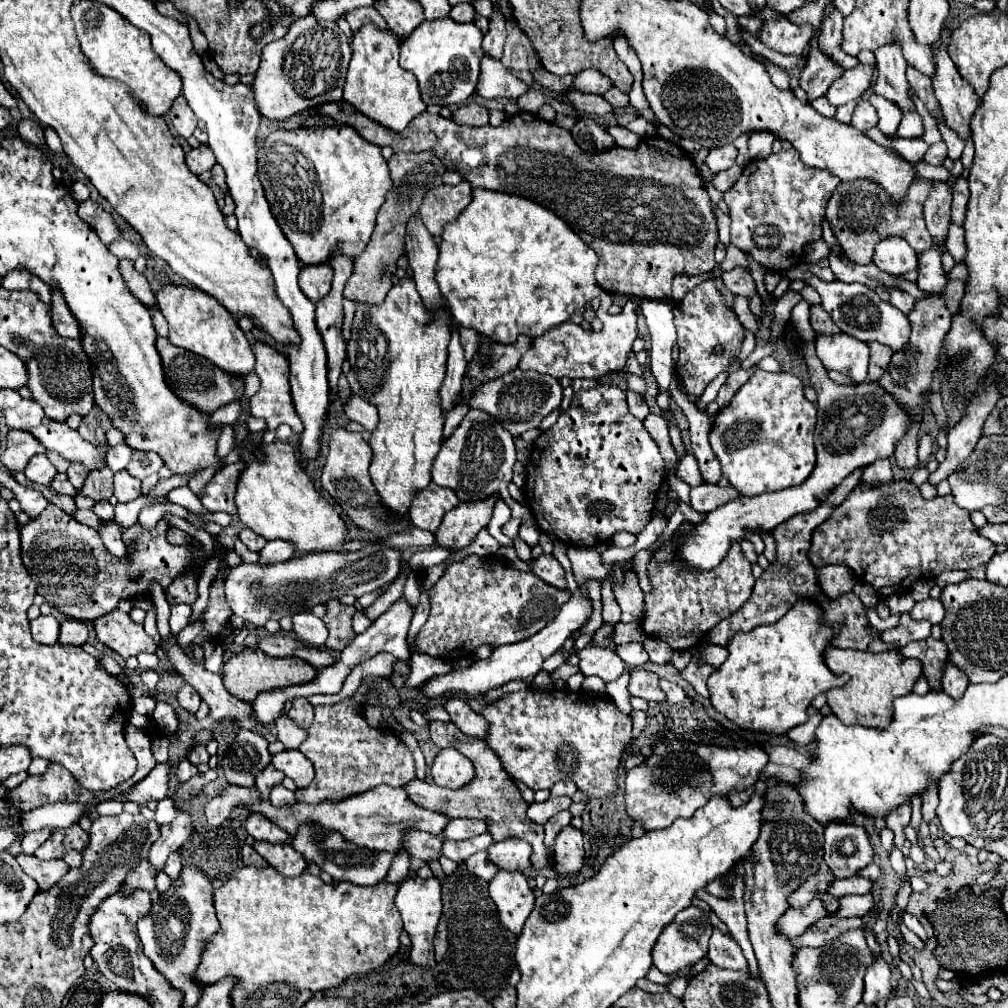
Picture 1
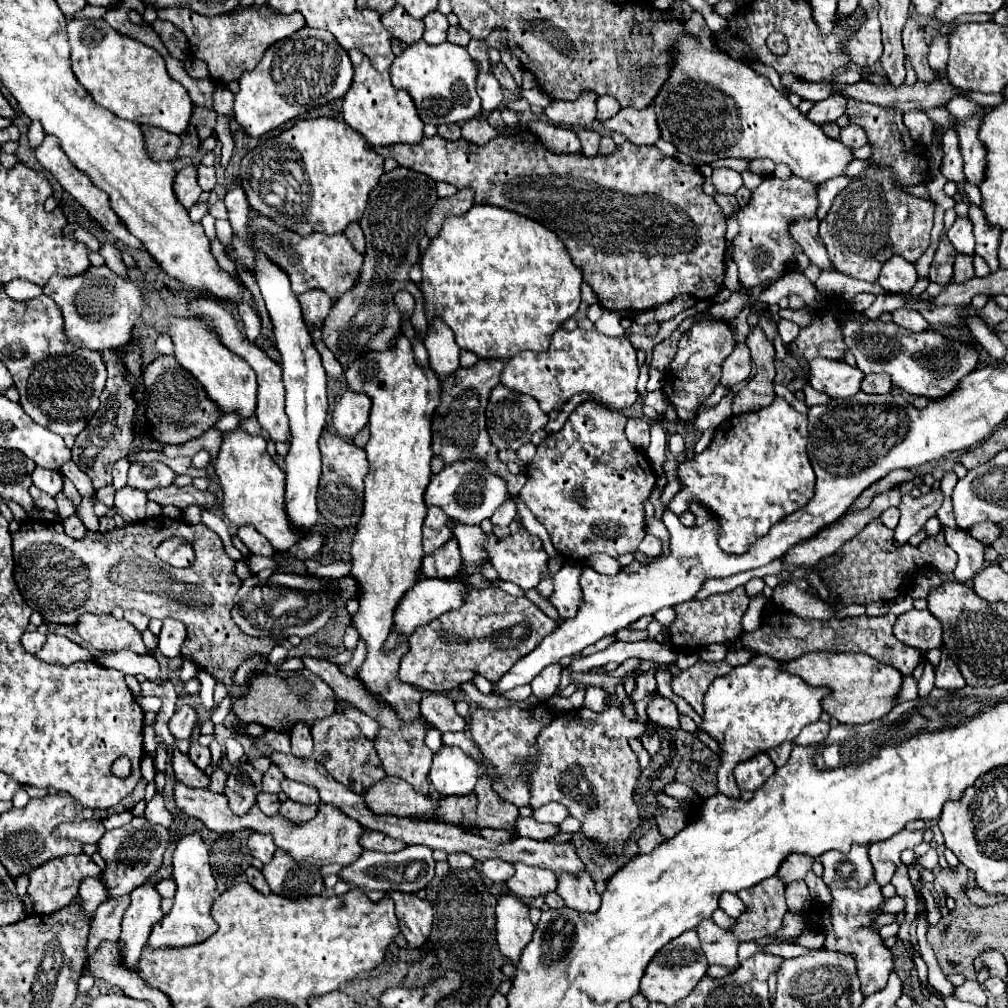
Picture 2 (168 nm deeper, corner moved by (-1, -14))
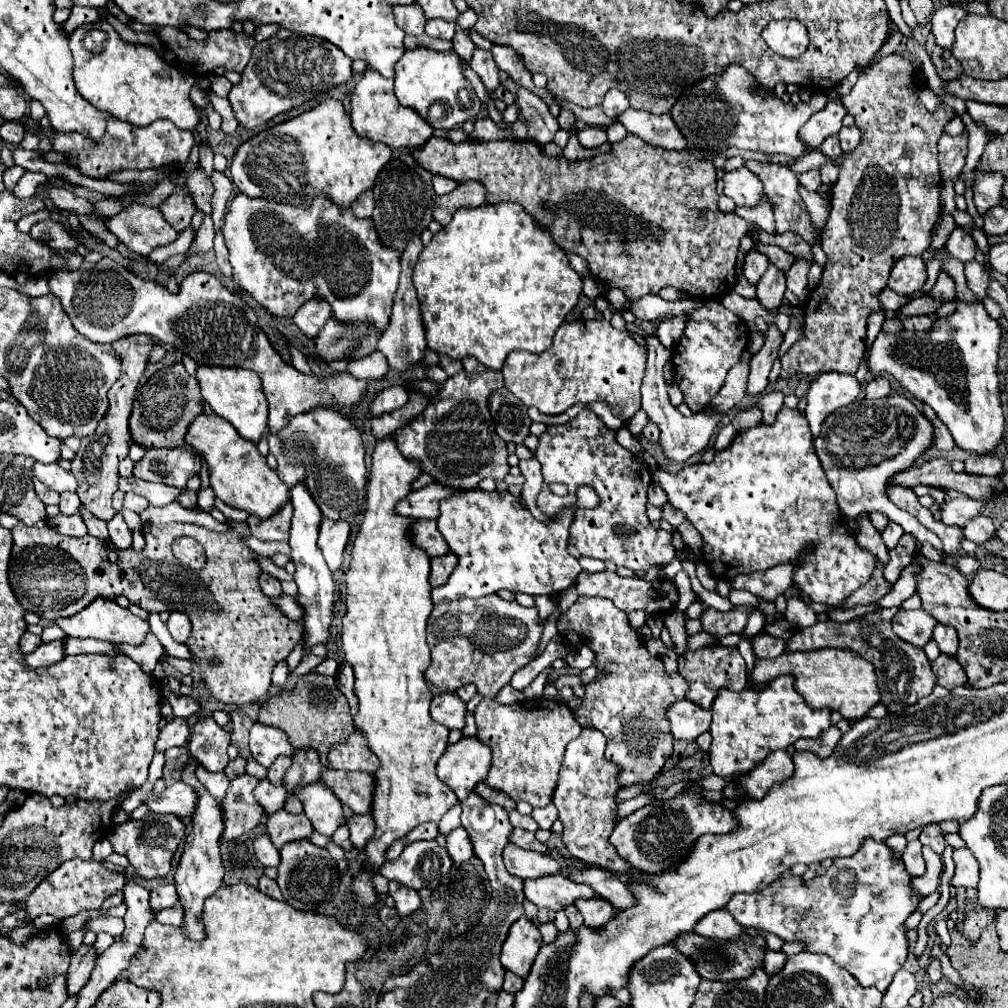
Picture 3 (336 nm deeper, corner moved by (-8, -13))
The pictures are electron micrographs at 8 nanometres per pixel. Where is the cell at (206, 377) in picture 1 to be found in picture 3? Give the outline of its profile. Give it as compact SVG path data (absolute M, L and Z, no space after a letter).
M182 363L170 365L166 369L156 371L146 385L138 389L138 395L132 403L132 415L130 415L130 435L132 441L152 449L152 447L180 447L184 445L184 435L188 431L188 425L196 415L204 411L202 407L202 395L196 377L188 375Z

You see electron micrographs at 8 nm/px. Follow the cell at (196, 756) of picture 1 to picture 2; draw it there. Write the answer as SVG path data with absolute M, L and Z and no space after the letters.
M195 728L193 736L191 736L191 750L189 750L189 758L191 758L191 762L193 762L197 768L205 770L205 768L209 766L209 762L211 762L211 752L209 752L209 748L205 748L205 746L199 746L199 744L197 744L197 736L199 736L199 728Z

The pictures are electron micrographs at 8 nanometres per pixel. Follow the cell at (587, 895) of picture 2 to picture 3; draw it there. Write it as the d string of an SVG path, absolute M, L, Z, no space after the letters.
M578 899L574 905L582 913L584 925L590 929L600 929L614 917L614 909L610 907L608 901L600 901L600 899L582 901L582 899Z

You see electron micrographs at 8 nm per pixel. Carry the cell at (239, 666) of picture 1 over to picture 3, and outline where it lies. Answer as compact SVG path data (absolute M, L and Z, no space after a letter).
M318 673L304 675L292 693L282 691L278 697L268 699L258 713L258 721L282 729L294 749L314 749L320 755L322 767L328 767L328 751L336 743L344 743L352 731L352 715L346 697L338 691L334 677Z

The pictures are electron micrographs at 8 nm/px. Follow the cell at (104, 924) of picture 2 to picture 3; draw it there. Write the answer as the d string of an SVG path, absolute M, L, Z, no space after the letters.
M82 945L70 959L70 967L68 967L68 973L66 973L66 989L68 989L68 997L76 995L84 983L88 981L88 975L92 973L92 963L96 961L96 955L94 955L94 947L86 947Z

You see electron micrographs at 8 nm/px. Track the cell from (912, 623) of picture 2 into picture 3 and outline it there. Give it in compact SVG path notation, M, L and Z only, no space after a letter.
M898 609L898 613L892 619L892 631L906 643L914 645L914 647L924 647L928 643L928 639L932 637L932 627L938 621L932 619L932 615L928 615L922 609L916 611L906 611L906 609Z

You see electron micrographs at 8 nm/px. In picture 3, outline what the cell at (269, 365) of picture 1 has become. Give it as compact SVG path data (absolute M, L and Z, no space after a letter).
M104 257L98 263L84 261L76 271L60 269L52 273L48 287L50 293L62 299L62 307L74 327L94 343L112 343L124 335L146 333L160 343L174 345L178 353L190 355L198 365L244 367L256 371L270 407L270 433L286 427L292 415L312 411L318 405L352 409L362 401L368 387L366 381L360 381L346 371L318 379L286 365L258 325L256 311L218 277L206 271L190 273L182 281L180 291L170 293L164 285L144 281L126 267Z

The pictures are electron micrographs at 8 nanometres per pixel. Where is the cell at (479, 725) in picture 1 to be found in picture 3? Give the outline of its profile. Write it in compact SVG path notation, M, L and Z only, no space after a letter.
M440 693L432 699L430 715L436 723L448 729L462 729L466 717L466 703L456 693Z

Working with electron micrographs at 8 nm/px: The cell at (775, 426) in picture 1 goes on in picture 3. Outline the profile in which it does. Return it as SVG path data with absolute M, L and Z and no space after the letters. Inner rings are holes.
M782 407L774 425L758 425L740 433L728 449L714 455L712 463L686 465L676 475L656 469L652 471L652 481L666 491L668 503L682 511L700 533L704 561L718 581L732 581L742 573L764 571L778 563L798 563L792 577L794 585L814 603L842 607L858 587L868 583L876 569L878 557L862 549L856 539L848 535L848 529L842 527L836 493L814 453L808 421L798 409ZM806 547L812 551L804 553Z

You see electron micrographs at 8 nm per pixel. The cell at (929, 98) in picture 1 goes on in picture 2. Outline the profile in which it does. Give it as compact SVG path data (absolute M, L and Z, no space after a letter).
M909 16L909 24L905 24L903 48L905 48L905 56L909 58L915 74L917 74L917 82L931 84L935 78L935 72L931 70L931 66L927 62L927 42L925 42L923 30L915 16Z

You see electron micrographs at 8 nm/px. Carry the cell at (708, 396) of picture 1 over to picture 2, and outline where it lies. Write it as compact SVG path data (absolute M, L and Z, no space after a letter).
M737 344L735 352L725 360L723 364L723 376L719 386L723 388L731 388L743 380L747 380L751 374L751 356L749 356L749 348L745 344Z

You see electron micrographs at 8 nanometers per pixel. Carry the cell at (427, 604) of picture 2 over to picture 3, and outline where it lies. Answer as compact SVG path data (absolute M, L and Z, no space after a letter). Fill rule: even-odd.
M480 487L460 491L448 495L440 501L440 517L438 529L444 535L448 547L458 557L458 565L452 571L446 585L432 589L432 601L440 599L464 599L464 597L484 597L490 593L498 593L500 589L508 589L512 593L528 593L528 595L560 595L564 589L574 585L576 577L582 573L582 567L576 557L568 553L568 527L574 519L572 509L562 509L550 525L534 519L528 511L522 497L514 497L510 491L482 491ZM504 525L514 525L508 533L504 533Z

